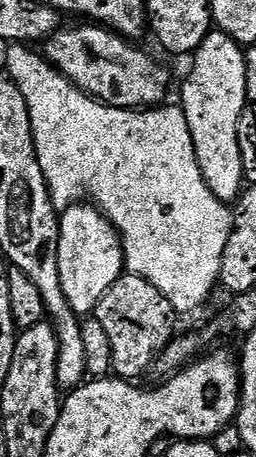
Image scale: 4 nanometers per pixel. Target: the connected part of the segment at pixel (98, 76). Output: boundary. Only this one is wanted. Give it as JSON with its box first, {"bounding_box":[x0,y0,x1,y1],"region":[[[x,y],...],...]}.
{"bounding_box":[42,23,171,110],"region":[[[98,23],[79,24],[83,25],[77,26],[76,29],[60,28],[58,33],[54,33],[52,37],[42,42],[43,56],[58,73],[65,74],[83,93],[88,93],[90,97],[103,102],[104,105],[112,105],[118,109],[138,110],[140,107],[159,107],[168,100],[167,84],[171,81],[170,75],[145,50],[135,46],[138,44]]]}

